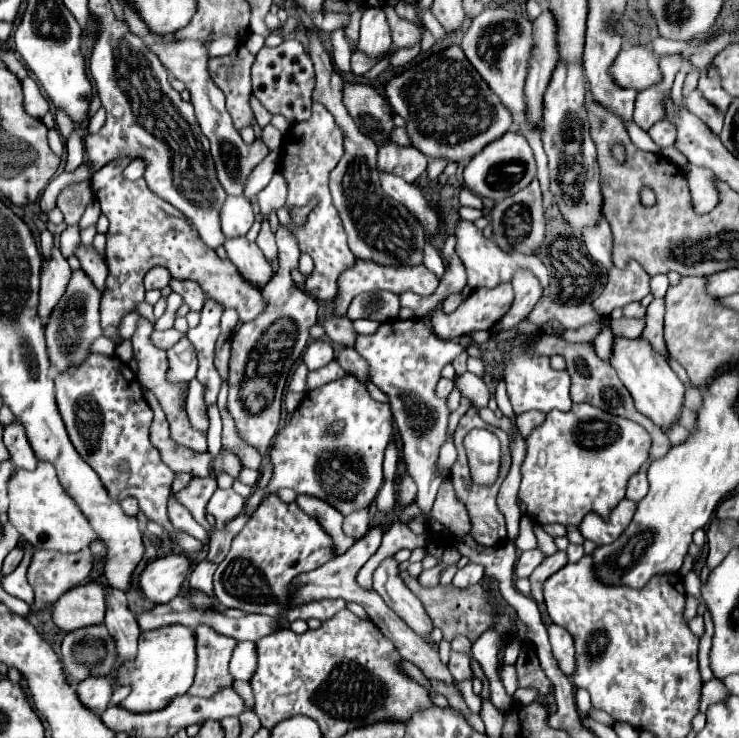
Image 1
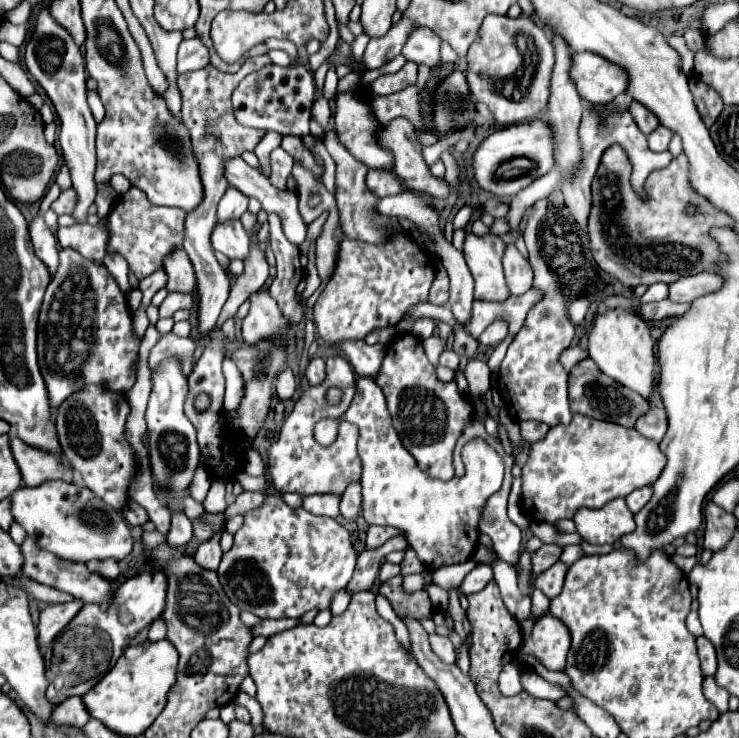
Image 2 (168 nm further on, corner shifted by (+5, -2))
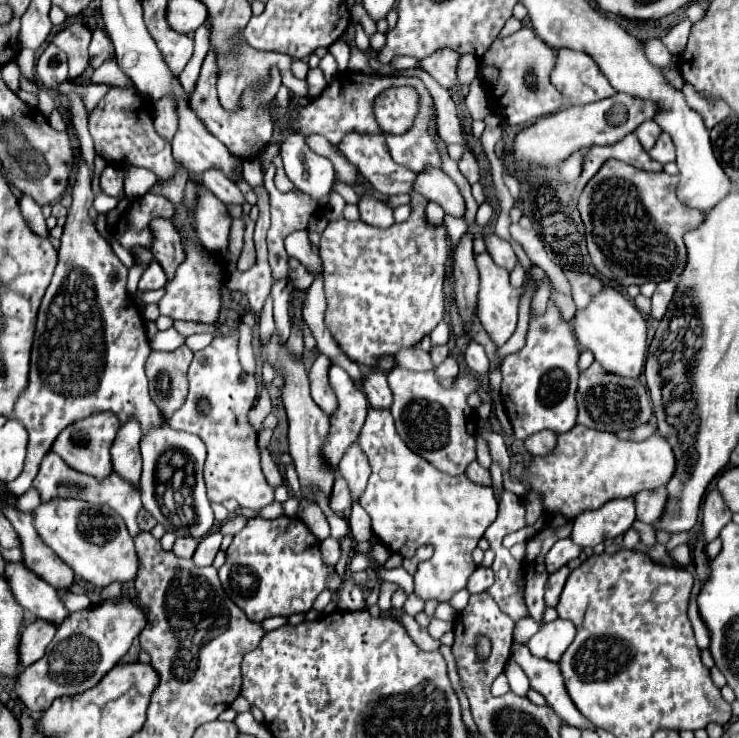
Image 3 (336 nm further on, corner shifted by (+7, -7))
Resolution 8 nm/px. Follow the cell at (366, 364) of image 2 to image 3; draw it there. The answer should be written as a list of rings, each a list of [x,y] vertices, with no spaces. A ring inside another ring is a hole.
[[[369,368],[363,378],[363,392],[373,408],[389,408],[391,406],[391,390],[387,378],[381,370]]]

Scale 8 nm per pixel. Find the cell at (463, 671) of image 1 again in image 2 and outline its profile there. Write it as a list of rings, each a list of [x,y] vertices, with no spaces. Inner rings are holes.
[[[433,633],[433,635],[429,635],[429,643],[431,643],[431,647],[433,647],[433,653],[435,653],[441,661],[445,661],[445,663],[455,663],[455,647],[453,647],[453,643],[449,641],[449,637],[441,637],[441,635]]]

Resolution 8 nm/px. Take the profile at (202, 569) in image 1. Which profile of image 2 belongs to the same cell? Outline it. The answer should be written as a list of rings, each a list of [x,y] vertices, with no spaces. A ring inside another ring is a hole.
[[[217,531],[209,541],[201,543],[201,545],[197,547],[197,551],[195,551],[195,561],[197,561],[201,567],[213,569],[213,571],[219,567],[219,561],[221,561],[221,545],[219,545],[221,533],[223,533],[223,531]]]

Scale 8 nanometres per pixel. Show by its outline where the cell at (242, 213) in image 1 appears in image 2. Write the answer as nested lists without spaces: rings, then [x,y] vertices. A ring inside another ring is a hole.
[[[227,187],[225,195],[223,195],[221,201],[219,201],[217,219],[223,223],[223,221],[227,221],[227,219],[241,217],[245,209],[247,209],[247,197],[241,195],[241,191],[237,191],[235,187]]]

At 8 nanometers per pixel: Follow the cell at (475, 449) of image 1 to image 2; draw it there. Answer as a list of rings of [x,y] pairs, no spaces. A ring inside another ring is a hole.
[[[369,377],[357,379],[355,399],[343,419],[359,427],[359,457],[363,463],[361,509],[365,521],[369,525],[387,525],[399,529],[429,571],[469,561],[479,545],[477,525],[481,521],[485,503],[503,481],[501,457],[485,441],[473,439],[463,449],[467,473],[461,479],[440,481],[429,477],[403,447],[397,431],[393,429],[385,395]]]

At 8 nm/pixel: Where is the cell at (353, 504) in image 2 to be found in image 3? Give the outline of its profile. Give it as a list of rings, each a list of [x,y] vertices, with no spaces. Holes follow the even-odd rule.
[[[353,444],[347,450],[347,456],[343,456],[343,460],[341,460],[341,476],[349,484],[353,504],[359,502],[359,498],[367,486],[369,474],[371,474],[371,468],[367,464],[367,458],[363,458],[363,452],[359,452],[359,446]]]

